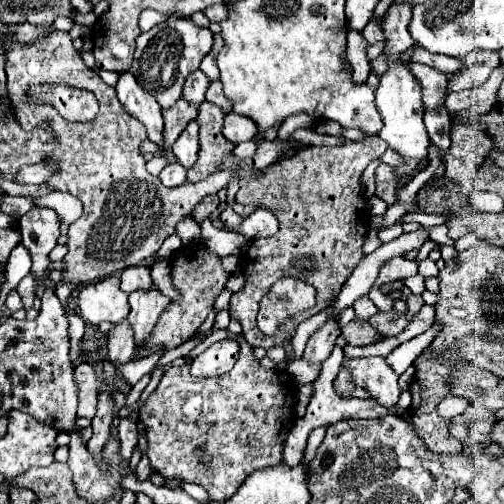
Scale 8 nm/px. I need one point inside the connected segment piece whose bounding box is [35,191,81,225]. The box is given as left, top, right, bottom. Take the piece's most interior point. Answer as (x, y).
(68, 208)

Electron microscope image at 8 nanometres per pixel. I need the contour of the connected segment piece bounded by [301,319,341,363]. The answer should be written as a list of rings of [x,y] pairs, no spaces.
[[[329,319],[317,333],[311,335],[311,339],[307,341],[307,347],[303,351],[303,357],[301,357],[303,361],[323,363],[331,355],[331,351],[335,347],[335,339],[341,333],[339,325],[333,325],[333,321],[335,319]]]

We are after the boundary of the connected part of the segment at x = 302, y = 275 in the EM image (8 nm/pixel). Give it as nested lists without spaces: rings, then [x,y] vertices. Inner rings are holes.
[[[373,135],[363,141],[349,141],[349,143],[337,145],[337,147],[305,147],[305,149],[301,149],[301,153],[297,153],[297,157],[281,161],[281,165],[273,165],[273,169],[269,169],[269,173],[265,173],[265,177],[259,177],[259,179],[249,177],[253,173],[251,167],[239,169],[241,181],[239,181],[237,203],[265,207],[279,219],[279,231],[273,237],[253,239],[249,249],[245,251],[245,269],[243,269],[245,285],[243,285],[243,289],[239,289],[237,293],[231,295],[231,303],[229,303],[229,315],[231,315],[231,319],[241,323],[243,335],[249,345],[263,347],[263,349],[283,347],[285,341],[291,341],[291,337],[295,333],[297,325],[293,323],[291,327],[287,327],[287,333],[269,337],[269,335],[261,333],[255,323],[259,301],[269,291],[269,285],[273,285],[273,281],[277,281],[277,277],[291,275],[291,277],[297,277],[315,287],[317,305],[315,305],[315,309],[309,309],[305,313],[305,319],[323,311],[329,305],[329,301],[339,295],[341,285],[347,281],[347,277],[351,275],[351,271],[363,257],[363,237],[369,229],[371,213],[365,203],[367,199],[361,193],[361,173],[373,159],[379,159],[387,151],[387,147],[389,145],[385,145],[385,141],[381,137]]]

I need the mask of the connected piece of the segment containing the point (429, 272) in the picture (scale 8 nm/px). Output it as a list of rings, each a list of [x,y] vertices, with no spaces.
[[[427,258],[418,264],[418,272],[425,279],[427,279],[438,276],[439,269],[434,261],[432,261],[430,258]]]

